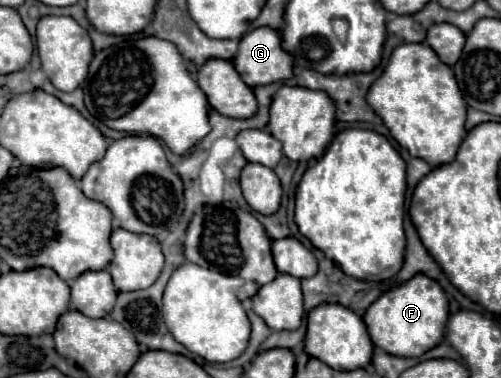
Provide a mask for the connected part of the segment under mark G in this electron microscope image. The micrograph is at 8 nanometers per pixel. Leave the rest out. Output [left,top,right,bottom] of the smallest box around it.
[233,28,293,88]

